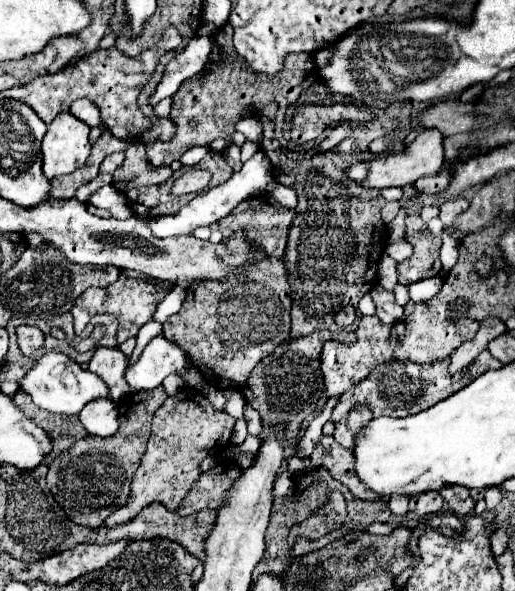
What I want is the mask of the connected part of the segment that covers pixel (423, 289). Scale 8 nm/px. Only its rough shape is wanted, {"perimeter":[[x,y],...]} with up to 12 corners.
{"perimeter":[[442,274],[408,286],[412,302],[428,302],[444,284]]}

